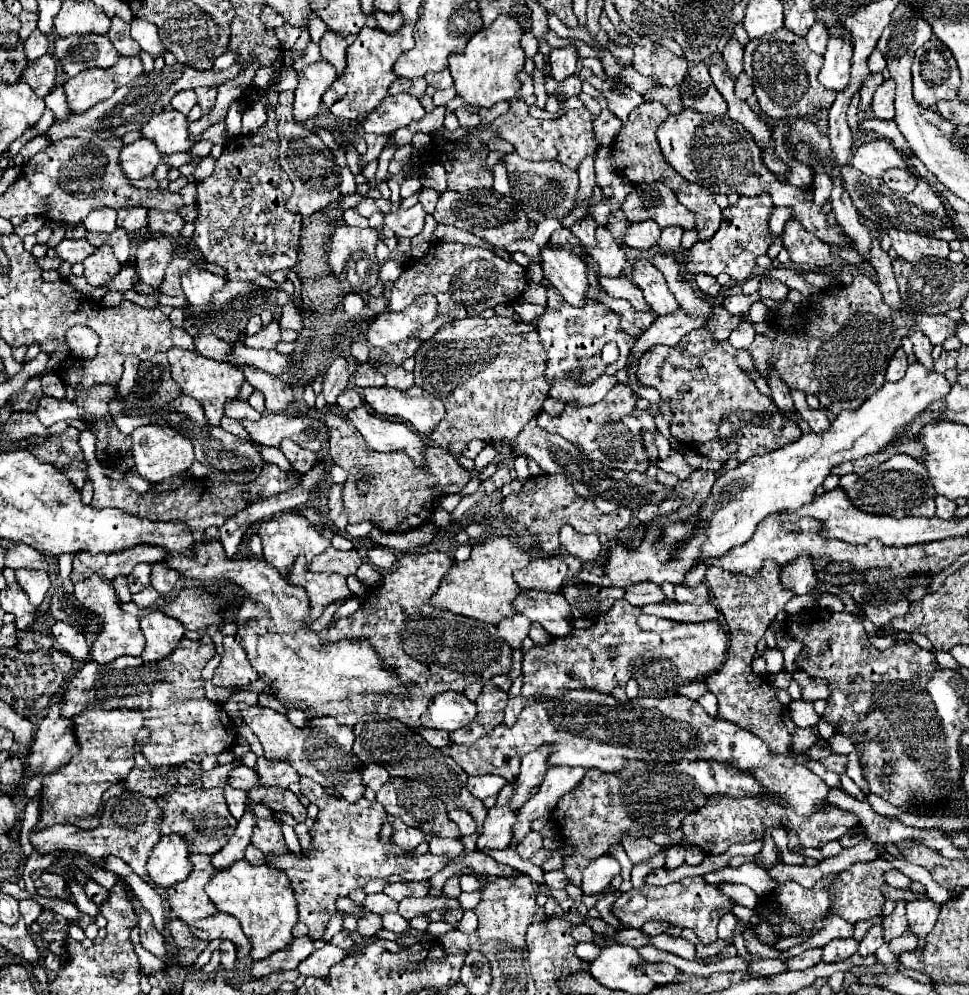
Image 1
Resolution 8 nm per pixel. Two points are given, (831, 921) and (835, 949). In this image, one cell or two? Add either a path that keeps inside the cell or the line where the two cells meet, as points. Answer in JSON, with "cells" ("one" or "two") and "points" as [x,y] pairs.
{"cells":"two","points":[[821,948],[823,945],[828,944],[830,940],[846,939],[853,937]]}

